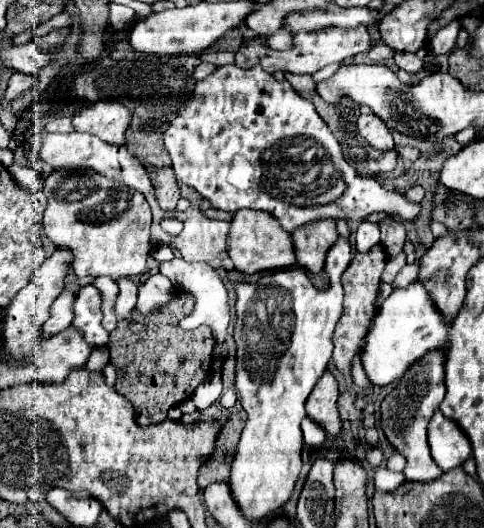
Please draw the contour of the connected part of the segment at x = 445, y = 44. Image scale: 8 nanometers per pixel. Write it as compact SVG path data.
M454 19L450 21L446 27L442 27L434 37L430 37L428 41L428 49L432 53L450 53L452 47L456 45L456 37L458 37L458 31L462 29L462 23L460 19Z

